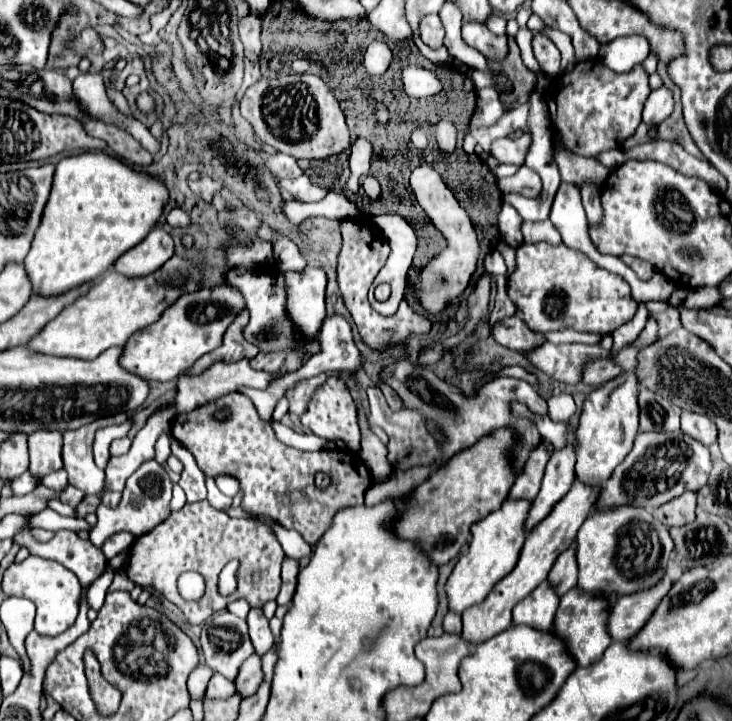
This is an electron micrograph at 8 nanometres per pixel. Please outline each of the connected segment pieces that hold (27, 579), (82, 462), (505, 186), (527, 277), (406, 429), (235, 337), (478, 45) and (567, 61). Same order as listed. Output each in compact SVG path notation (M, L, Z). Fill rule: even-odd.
M28 556L22 564L12 564L4 572L2 588L8 596L24 596L36 604L36 632L46 636L58 636L70 628L78 616L82 586L74 572L64 568L54 560L42 560L38 556Z
M120 412L120 414L114 414L114 416L106 416L106 418L98 418L94 420L92 424L86 424L78 430L66 430L64 432L64 450L62 450L62 458L64 458L64 470L68 472L68 482L72 486L76 486L78 490L82 490L86 496L102 496L102 504L104 506L118 506L120 502L120 494L118 492L108 492L106 490L106 484L104 484L104 470L100 470L96 464L94 464L94 458L92 458L92 442L94 442L94 432L98 428L104 428L104 426L112 426L112 424L122 424L126 422L126 414Z
M522 166L514 176L510 178L500 178L498 180L498 188L502 194L508 194L508 192L516 192L516 194L522 194L522 196L528 196L528 198L536 198L536 172Z
M548 242L518 246L516 272L510 276L508 296L520 308L526 326L534 332L550 332L550 330L572 328L572 330L578 330L578 332L594 332L594 334L604 336L604 334L612 334L618 326L632 320L636 310L638 310L638 302L632 298L630 286L620 276L598 268L580 250L568 248L564 244L552 246Z
M406 354L390 368L384 368L380 374L380 380L384 384L388 384L404 400L404 408L400 412L392 412L380 388L370 386L366 389L369 402L368 418L376 426L384 428L384 432L388 434L390 442L386 444L386 448L388 448L386 456L394 470L410 470L414 466L426 466L432 462L448 460L456 452L476 444L482 436L490 434L494 428L504 428L504 426L510 426L518 432L522 444L526 444L526 454L532 446L538 446L538 442L540 442L540 434L530 420L516 418L510 414L510 402L514 402L514 400L526 404L536 414L546 414L546 410L548 410L546 400L540 398L538 392L534 390L534 386L530 386L524 380L498 378L498 380L484 384L474 396L464 396L458 388L440 380L432 370L410 362ZM426 420L436 420L438 426L444 430L444 434L446 434L444 446L438 446L434 442L434 438L430 436L430 432L424 426Z
M244 309L238 318L234 320L234 324L226 330L224 334L224 342L220 348L208 352L206 356L202 356L188 372L190 374L200 374L204 372L210 364L222 360L222 362L236 362L236 360L242 360L242 358L254 358L258 354L258 348L252 346L250 342L244 340L243 329L249 321L249 312Z
M464 22L464 26L462 26L462 38L466 40L466 44L470 44L472 48L476 48L478 52L482 52L490 60L502 60L502 58L506 58L506 52L508 52L506 36L504 34L502 36L492 34L484 24Z
M546 26L546 30L544 30L544 34L556 44L556 48L558 48L560 54L562 54L562 68L560 68L560 72L572 70L574 64L576 64L576 60L574 60L574 46L572 46L570 36L564 34L564 32L560 32L560 30L548 28L548 26Z

